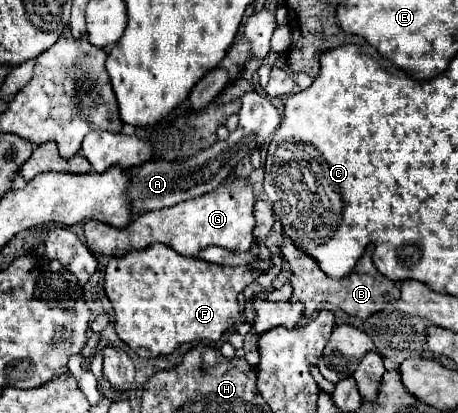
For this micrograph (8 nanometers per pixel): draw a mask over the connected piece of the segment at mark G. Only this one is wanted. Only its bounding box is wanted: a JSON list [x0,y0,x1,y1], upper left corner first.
[83,175,255,257]

